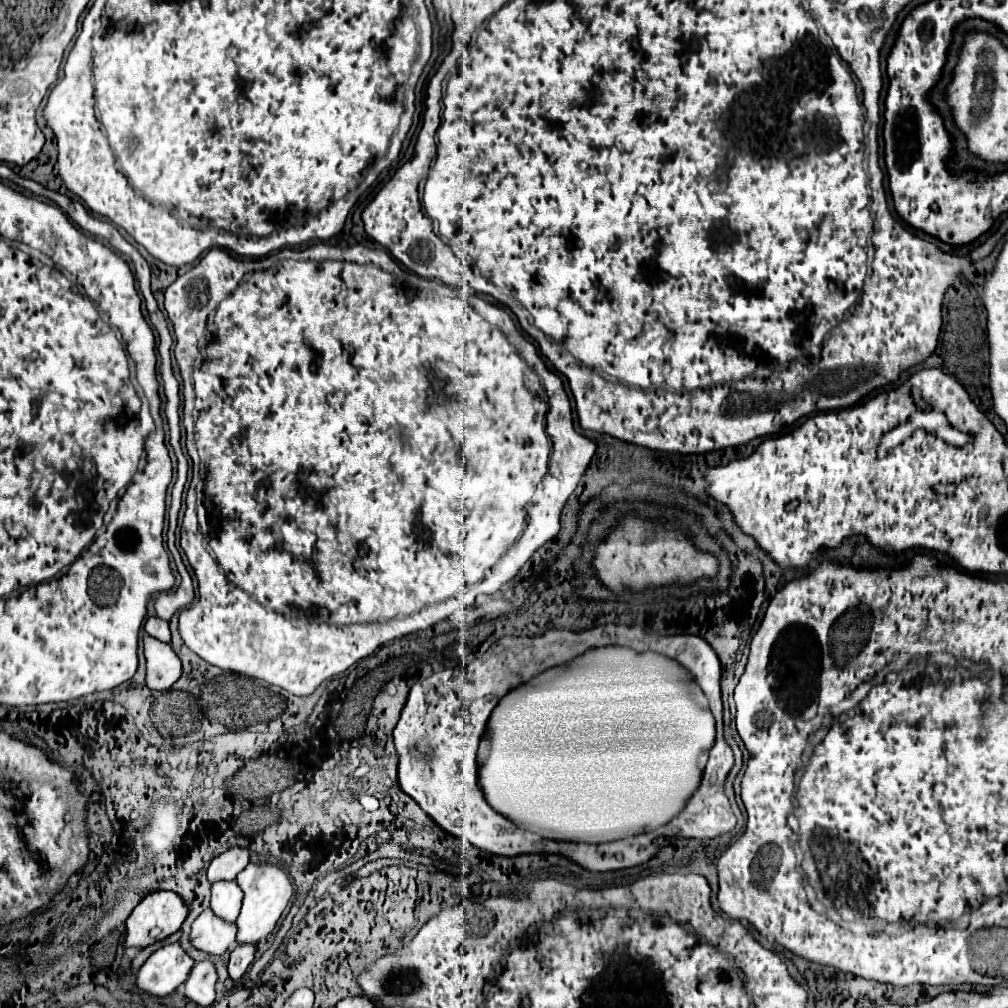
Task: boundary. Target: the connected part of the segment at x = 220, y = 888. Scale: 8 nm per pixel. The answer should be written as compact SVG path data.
M216 882L212 886L212 912L224 922L236 922L242 904L242 890L236 882Z

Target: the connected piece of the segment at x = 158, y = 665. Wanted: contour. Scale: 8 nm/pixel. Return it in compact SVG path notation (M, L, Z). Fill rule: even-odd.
M144 634L144 654L146 654L146 684L152 690L166 690L170 688L182 674L182 664L170 644L158 642Z

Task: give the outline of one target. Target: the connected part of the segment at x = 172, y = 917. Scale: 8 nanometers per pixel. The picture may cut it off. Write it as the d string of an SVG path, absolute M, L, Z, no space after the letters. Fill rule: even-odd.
M152 892L128 916L124 946L142 950L160 942L178 932L186 916L188 908L176 892Z

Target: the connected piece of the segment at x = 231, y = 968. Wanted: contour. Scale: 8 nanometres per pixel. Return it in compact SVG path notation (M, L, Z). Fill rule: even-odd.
M236 946L232 952L230 952L230 962L228 962L228 974L234 982L238 982L246 968L252 964L254 960L254 952L256 952L256 946Z

